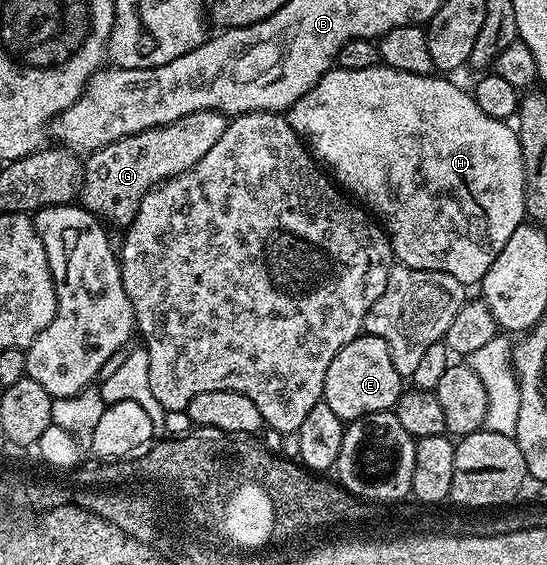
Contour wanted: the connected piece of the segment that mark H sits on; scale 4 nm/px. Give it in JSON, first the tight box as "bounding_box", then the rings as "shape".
{"bounding_box":[288,63,527,286],"shape":[[[381,63],[367,69],[335,67],[327,71],[319,79],[316,87],[304,94],[290,108],[288,120],[290,126],[296,130],[299,137],[308,146],[311,154],[329,170],[333,180],[351,198],[357,199],[367,210],[377,214],[390,238],[390,246],[394,248],[395,258],[408,267],[427,269],[428,271],[444,271],[448,275],[452,275],[452,279],[460,279],[462,285],[477,286],[484,279],[488,267],[492,267],[492,263],[496,263],[500,251],[504,251],[504,245],[508,243],[508,239],[512,239],[512,231],[516,231],[516,227],[520,227],[527,220],[524,207],[524,185],[526,183],[524,159],[517,128],[500,119],[492,119],[492,115],[484,115],[484,111],[480,111],[473,96],[467,90],[465,93],[460,86],[453,85],[445,76],[412,75]]]}

